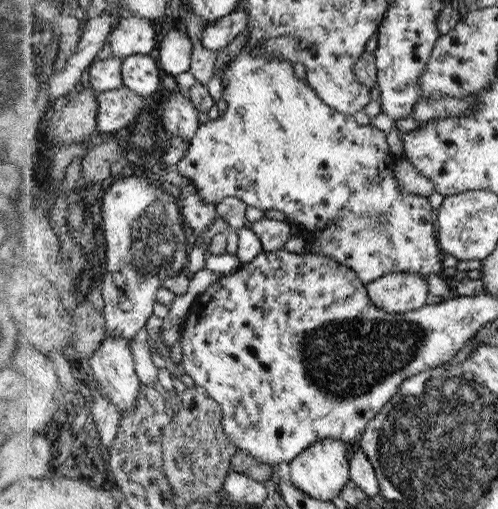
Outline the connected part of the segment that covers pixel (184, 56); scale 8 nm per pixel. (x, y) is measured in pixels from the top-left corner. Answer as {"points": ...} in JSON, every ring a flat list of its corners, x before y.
{"points":[[181,25,168,33,157,51,163,69,174,76,192,70,192,56,194,42]]}

